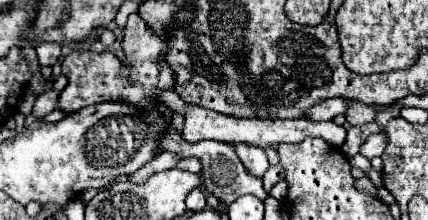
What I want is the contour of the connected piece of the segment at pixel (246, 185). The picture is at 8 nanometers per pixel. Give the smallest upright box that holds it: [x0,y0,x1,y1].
[175,138,267,204]

